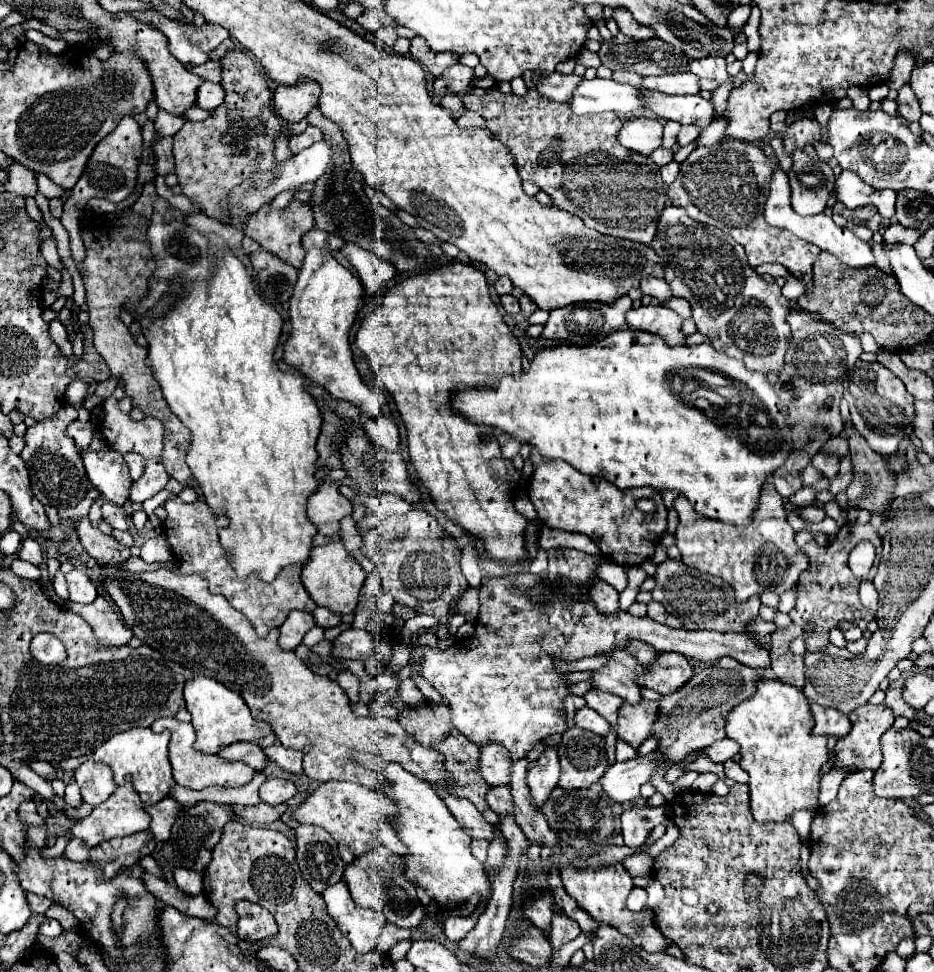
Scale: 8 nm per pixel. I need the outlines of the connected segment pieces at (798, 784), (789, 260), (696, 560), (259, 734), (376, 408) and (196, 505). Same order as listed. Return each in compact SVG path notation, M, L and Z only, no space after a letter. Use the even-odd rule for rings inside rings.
M763 678L757 684L755 696L737 704L727 714L727 738L735 740L741 746L741 768L749 772L749 796L751 796L751 812L757 822L783 822L789 820L795 810L817 808L819 794L819 770L827 764L827 738L813 736L813 714L809 708L803 690L791 684L783 684L777 678Z
M723 140L721 144L707 148L707 164L711 164L709 170L701 166L703 162L705 150L695 150L681 164L681 174L667 190L671 204L685 208L689 218L703 224L713 224L723 232L731 234L733 240L745 248L745 254L753 268L761 262L779 262L807 286L807 292L813 292L813 262L821 250L787 230L767 224L763 216L763 204L769 192L773 172L771 158L765 156L763 150L755 144ZM689 180L699 180L697 194L689 192Z
M771 482L763 484L759 508L755 510L751 524L743 528L699 516L691 504L687 504L685 496L675 500L675 510L679 514L675 546L681 550L681 560L685 566L729 582L735 588L737 602L745 602L753 594L761 594L765 590L781 594L797 584L799 574L807 568L807 556L795 544L795 530L787 524L783 500Z
M193 676L185 684L185 706L193 716L193 728L197 732L195 748L207 754L217 754L217 750L225 744L233 742L255 742L261 748L271 746L275 742L275 732L269 724L263 720L253 720L245 700L237 696L237 692L231 692L227 686L219 684L217 680L211 680L207 676Z
M311 248L305 254L299 278L289 300L289 316L293 330L283 346L283 360L295 366L303 376L323 386L335 400L351 402L361 414L379 418L389 412L389 404L383 391L363 384L349 348L349 330L355 314L361 308L363 286L351 270L341 266L329 250Z
M171 496L163 504L163 508L167 510L165 536L179 562L179 570L183 574L201 574L209 582L209 590L213 594L223 594L235 610L247 616L247 620L261 638L269 632L269 628L281 626L291 610L313 612L317 608L315 602L311 604L311 596L301 584L301 564L295 564L293 568L283 568L273 582L263 582L257 578L257 574L251 574L247 580L239 580L235 576L229 552L219 542L219 530L227 528L229 524L225 514L213 514L213 510L201 500L187 504L179 496Z

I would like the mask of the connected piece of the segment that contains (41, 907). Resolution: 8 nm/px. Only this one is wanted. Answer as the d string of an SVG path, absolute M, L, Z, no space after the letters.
M27 894L27 900L29 900L29 908L33 914L45 914L53 904L49 898L37 896L37 894Z

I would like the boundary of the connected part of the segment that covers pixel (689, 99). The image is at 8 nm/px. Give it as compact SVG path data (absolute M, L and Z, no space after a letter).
M641 88L647 96L647 110L657 118L675 120L681 124L697 124L701 130L709 126L713 118L713 104L701 96L667 96L649 88Z

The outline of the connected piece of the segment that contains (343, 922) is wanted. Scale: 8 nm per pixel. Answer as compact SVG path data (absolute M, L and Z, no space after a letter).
M343 882L333 884L323 892L325 904L341 932L349 938L357 952L371 952L377 948L379 930L385 924L383 914L367 908L359 908Z

